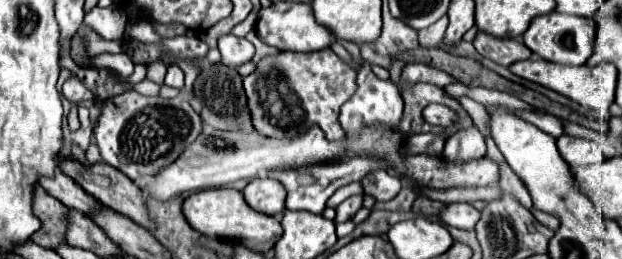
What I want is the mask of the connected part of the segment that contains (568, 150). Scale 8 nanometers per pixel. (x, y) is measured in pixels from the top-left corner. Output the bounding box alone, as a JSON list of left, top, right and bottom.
[558,134,604,166]

